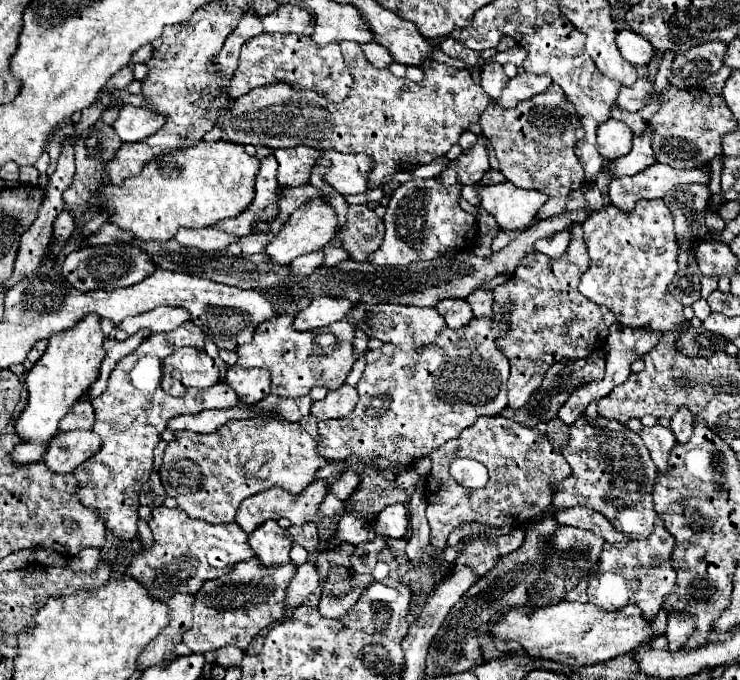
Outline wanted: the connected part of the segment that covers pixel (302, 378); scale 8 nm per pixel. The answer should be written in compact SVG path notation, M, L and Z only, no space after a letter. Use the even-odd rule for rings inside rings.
M276 306L276 310L280 310L278 318L260 324L254 332L252 342L240 346L238 364L242 368L268 370L272 378L270 394L274 396L300 398L306 396L314 386L324 386L328 388L328 392L344 386L346 376L350 374L352 364L356 362L356 352L352 346L354 328L348 324L348 320L344 318L332 322L330 326L314 332L296 332L292 328L296 310L292 310L292 306Z

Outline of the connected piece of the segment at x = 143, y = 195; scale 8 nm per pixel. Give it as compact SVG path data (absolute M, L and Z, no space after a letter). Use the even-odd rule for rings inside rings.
M216 142L216 144L204 144L192 146L188 150L178 150L174 156L164 156L148 162L144 170L124 180L120 186L106 186L104 194L110 194L110 200L104 200L104 210L108 214L108 220L118 224L122 230L132 232L136 240L170 240L174 238L176 230L180 226L184 228L206 228L216 224L224 218L236 218L240 212L244 212L252 198L254 198L254 180L260 168L260 160L248 156L244 152L244 146L232 144L232 142Z

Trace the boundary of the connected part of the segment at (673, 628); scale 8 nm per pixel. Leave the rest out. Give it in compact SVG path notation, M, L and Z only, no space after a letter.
M672 612L672 614L668 616L666 638L668 638L668 642L670 642L670 650L672 650L672 652L678 650L680 646L684 646L684 644L688 642L688 638L692 636L692 632L694 632L694 628L696 628L694 622L696 622L696 618L694 618L692 614L686 614L686 612L682 612L682 614Z

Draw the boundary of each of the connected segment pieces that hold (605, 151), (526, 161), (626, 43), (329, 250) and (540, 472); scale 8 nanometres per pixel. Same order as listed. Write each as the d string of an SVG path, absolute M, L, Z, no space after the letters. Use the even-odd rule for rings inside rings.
M610 118L608 122L602 122L598 126L596 136L598 136L598 142L596 142L598 152L606 160L616 160L616 158L620 158L620 156L630 152L634 134L624 122Z
M552 84L540 96L520 102L512 110L488 106L480 118L480 126L484 136L492 138L492 146L506 180L518 188L532 188L548 194L548 204L542 206L536 218L544 220L562 214L570 192L580 190L584 184L584 168L574 152L578 142L576 130L582 128L580 118L576 118L572 102L566 102L560 86Z
M622 30L616 34L616 46L622 52L622 56L632 64L632 66L646 66L652 60L652 44L640 34L632 30Z
M328 242L328 246L324 246L324 252L326 252L326 262L324 262L324 266L336 266L336 264L340 264L342 260L348 258L346 250L334 248L332 242Z
M504 416L478 418L474 426L468 426L468 430L460 434L460 438L446 442L430 456L434 466L426 480L426 518L432 528L430 544L436 550L446 548L448 534L462 524L480 522L492 528L520 528L530 520L546 516L552 506L556 486L572 476L572 468L564 460L562 452L552 448L544 434L536 428L520 426ZM456 458L474 458L488 468L490 480L484 490L470 490L456 484L450 474L450 464Z

